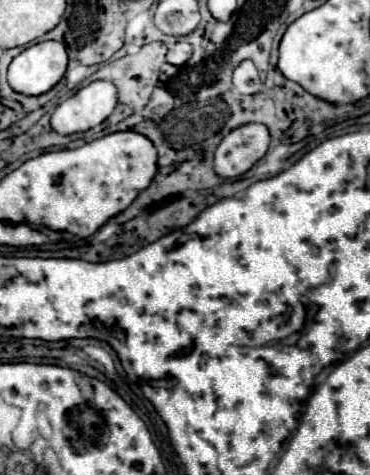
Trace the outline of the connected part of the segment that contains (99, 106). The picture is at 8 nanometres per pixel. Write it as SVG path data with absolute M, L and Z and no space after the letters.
M96 80L80 88L74 96L64 100L52 114L52 128L58 134L86 132L102 124L116 108L118 94L116 86L108 80Z

